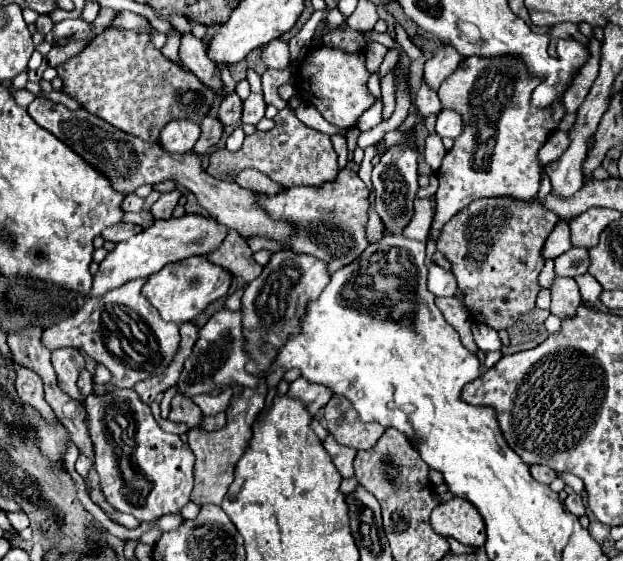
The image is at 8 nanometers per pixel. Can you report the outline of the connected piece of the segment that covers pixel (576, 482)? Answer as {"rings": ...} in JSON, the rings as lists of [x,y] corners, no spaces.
{"rings":[[[564,472],[564,474],[558,474],[558,478],[562,478],[574,492],[578,492],[578,494],[584,494],[584,484],[582,484],[582,480],[580,478],[576,478],[574,474],[570,474],[570,472]]]}

